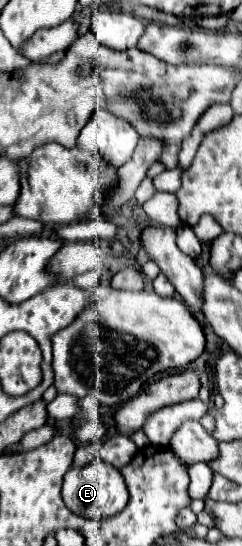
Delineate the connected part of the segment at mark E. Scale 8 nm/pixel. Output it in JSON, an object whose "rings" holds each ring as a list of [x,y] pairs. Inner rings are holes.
{"rings":[[[92,460],[92,464],[68,470],[68,474],[64,476],[62,498],[66,506],[78,516],[106,518],[118,514],[128,504],[128,488],[118,468],[114,468],[112,464],[104,464],[102,460]]]}

